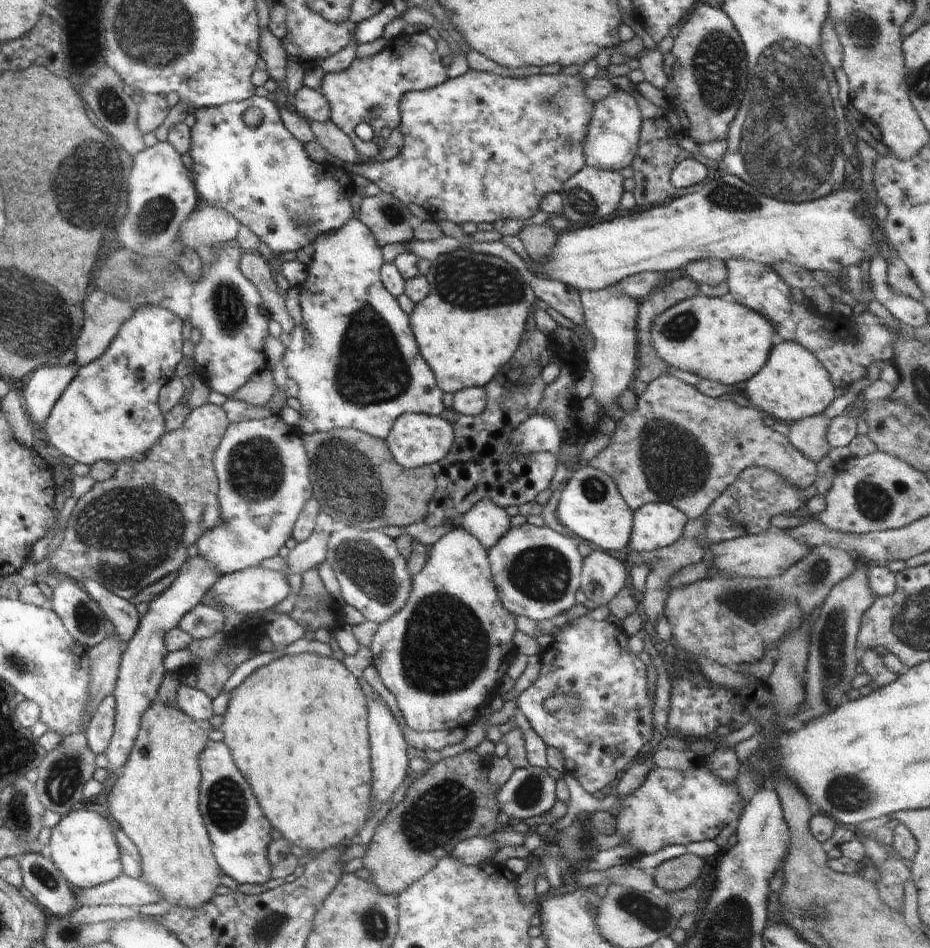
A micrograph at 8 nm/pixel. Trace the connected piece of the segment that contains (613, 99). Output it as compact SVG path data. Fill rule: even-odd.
M616 87L604 100L595 102L584 145L585 164L606 170L622 170L631 166L639 147L642 117L633 94Z

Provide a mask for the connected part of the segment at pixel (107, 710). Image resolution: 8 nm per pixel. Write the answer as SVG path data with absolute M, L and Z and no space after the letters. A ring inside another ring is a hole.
M107 696L92 714L85 735L90 750L97 755L106 752L115 727L115 698Z

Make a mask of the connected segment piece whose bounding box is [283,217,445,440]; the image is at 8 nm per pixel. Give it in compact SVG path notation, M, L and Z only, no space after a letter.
M353 217L332 233L321 232L312 246L314 254L306 267L307 279L299 292L304 326L312 334L312 343L306 344L304 330L295 326L290 336L292 342L283 354L288 376L298 385L297 398L305 420L310 420L318 431L353 428L384 440L401 414L439 415L445 408L443 390L420 354L409 316L382 284L381 266L385 262L372 231Z

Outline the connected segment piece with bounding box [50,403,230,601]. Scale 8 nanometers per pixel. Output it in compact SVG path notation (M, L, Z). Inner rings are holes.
M206 403L193 408L186 417L184 424L178 430L166 433L160 437L158 444L154 448L148 449L145 454L140 454L140 456L118 462L119 467L114 475L104 482L96 481L92 489L77 500L65 528L64 538L50 556L50 564L54 568L55 574L68 580L81 582L81 584L86 579L95 580L102 583L108 590L111 590L120 598L131 601L136 593L146 589L148 585L160 581L167 574L178 573L188 560L188 547L196 544L207 530L219 525L223 521L222 511L219 507L218 473L214 470L213 466L215 450L222 444L224 433L229 427L230 423L226 418L224 409L220 405Z

